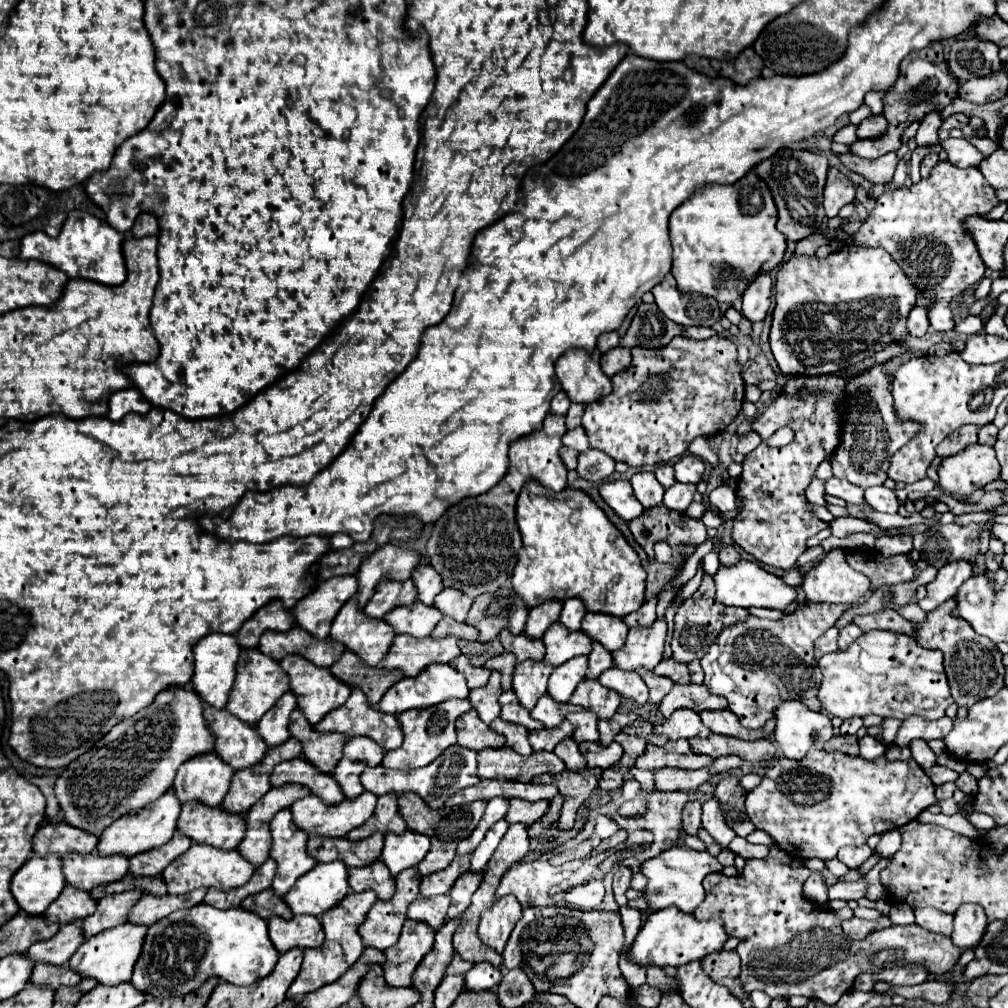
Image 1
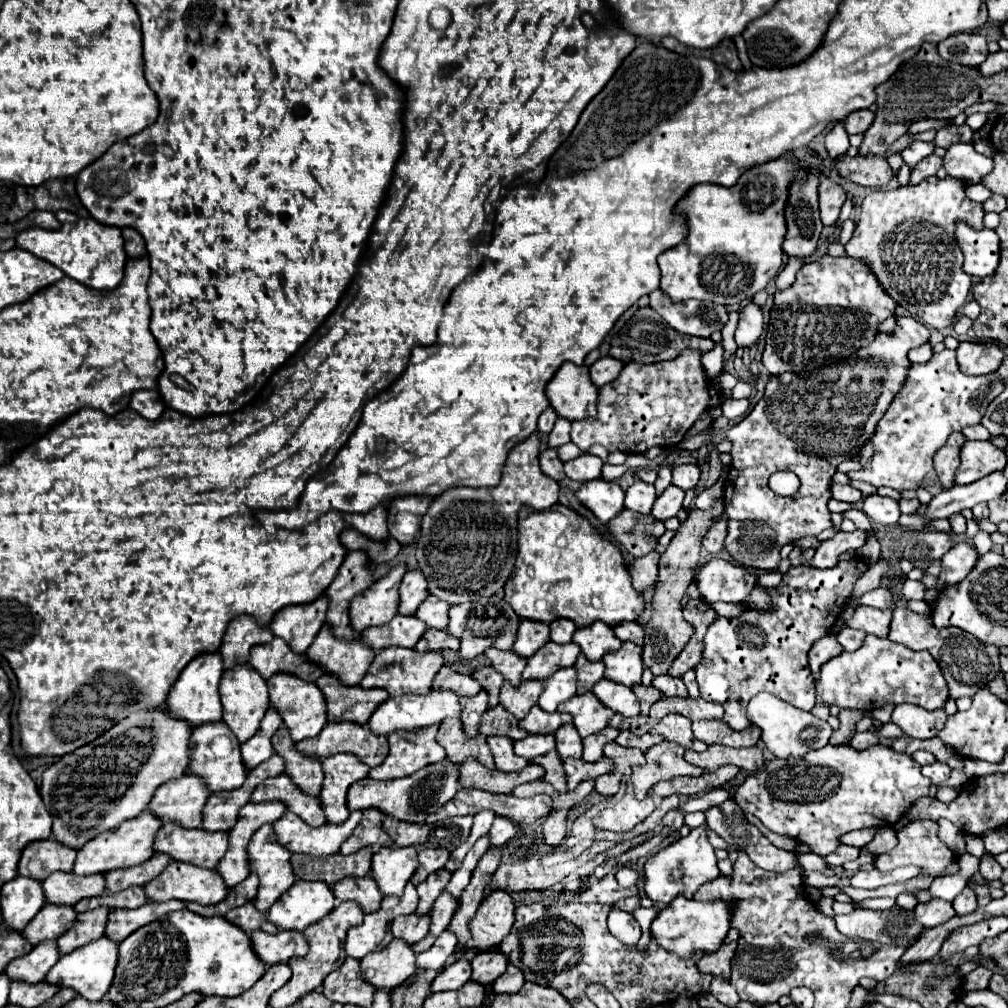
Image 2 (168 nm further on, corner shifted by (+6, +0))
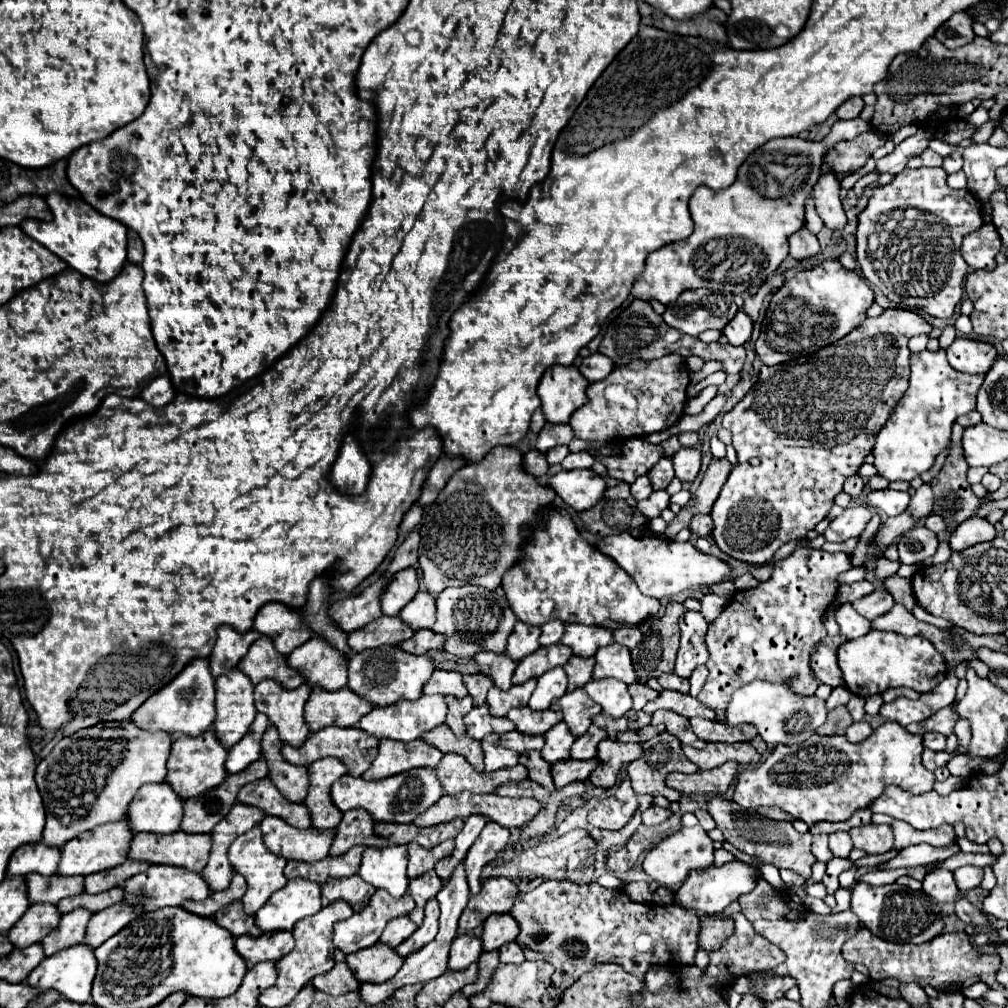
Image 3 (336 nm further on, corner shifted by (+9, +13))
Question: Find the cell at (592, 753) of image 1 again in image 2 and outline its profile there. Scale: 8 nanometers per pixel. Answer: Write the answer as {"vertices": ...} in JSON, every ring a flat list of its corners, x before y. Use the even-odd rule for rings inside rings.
{"vertices":[[568,758,564,762,568,790,574,790,584,780,596,780,598,776,610,772,612,768,614,768,614,764,612,764,610,758,602,758,596,764,588,764,588,762,580,760,580,758]]}

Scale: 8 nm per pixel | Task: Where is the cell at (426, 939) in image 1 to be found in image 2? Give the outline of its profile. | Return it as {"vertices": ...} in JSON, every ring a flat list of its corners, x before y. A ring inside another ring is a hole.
{"vertices":[[394,938,382,952,360,960,360,972,374,988,396,988,416,972,416,954,410,944]]}

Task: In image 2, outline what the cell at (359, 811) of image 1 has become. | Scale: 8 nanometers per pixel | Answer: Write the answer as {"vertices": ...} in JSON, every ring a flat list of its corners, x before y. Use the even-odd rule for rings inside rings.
{"vertices":[[284,812,284,816,276,820,272,828,278,844,288,848,292,854,308,854,312,858,320,858,336,854,340,844,358,826,360,818,362,812,352,812,344,824,324,824,320,828,312,828,292,812]]}

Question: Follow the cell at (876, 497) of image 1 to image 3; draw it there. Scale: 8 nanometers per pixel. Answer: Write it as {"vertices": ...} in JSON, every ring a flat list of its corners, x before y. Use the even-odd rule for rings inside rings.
{"vertices":[[893,489,871,491,867,495,867,505,879,513,885,513,887,517,899,515,909,505,909,493,907,491,893,491]]}

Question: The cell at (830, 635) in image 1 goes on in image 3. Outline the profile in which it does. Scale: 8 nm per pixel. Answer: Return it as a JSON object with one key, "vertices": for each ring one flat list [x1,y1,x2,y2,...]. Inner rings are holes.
{"vertices":[[827,635,811,651,811,669,813,669,815,677,829,687,843,685,843,679,839,675,839,667,837,667,837,659,835,659,837,647,843,641,845,641,843,635]]}

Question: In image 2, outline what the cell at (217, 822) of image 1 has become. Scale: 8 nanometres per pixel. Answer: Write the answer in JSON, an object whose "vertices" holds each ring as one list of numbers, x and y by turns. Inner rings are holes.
{"vertices":[[164,824,154,840,154,854,168,854,176,862,214,870,228,848,228,834,204,832,202,828,184,830,178,824]]}

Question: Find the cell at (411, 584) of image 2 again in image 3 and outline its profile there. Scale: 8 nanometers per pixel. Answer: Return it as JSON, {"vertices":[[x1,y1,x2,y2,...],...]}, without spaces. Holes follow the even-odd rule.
{"vertices":[[413,567,401,569,381,595,381,609,385,615,397,615,419,591,419,577]]}

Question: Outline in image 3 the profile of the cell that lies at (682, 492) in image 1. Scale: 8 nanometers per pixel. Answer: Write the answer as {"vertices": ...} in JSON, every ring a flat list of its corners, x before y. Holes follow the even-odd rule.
{"vertices":[[653,491,645,501,639,501,637,507,643,515,647,515,649,519,657,517,665,507,669,507,669,499,671,495,667,491]]}

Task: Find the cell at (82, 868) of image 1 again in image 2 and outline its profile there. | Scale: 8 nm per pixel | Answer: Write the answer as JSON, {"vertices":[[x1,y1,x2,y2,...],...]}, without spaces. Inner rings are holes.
{"vertices":[[54,872,42,882,42,892,48,904,74,906,82,898,92,898,104,892,104,876,76,876,72,872]]}

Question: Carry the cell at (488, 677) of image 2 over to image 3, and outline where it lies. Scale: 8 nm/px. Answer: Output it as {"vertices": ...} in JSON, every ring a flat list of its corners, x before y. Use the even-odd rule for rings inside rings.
{"vertices":[[475,673,475,675,463,675,463,681,469,689,469,695,473,695,473,699,475,699,475,707,483,705,487,699,487,691,493,685,493,679,489,675]]}

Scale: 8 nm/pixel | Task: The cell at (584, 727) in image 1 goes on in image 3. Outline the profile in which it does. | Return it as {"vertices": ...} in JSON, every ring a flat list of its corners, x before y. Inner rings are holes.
{"vertices":[[561,721,555,727,551,727,551,731,547,731,545,741,547,743,541,749,541,755,549,763,555,763,559,759,569,759,569,753,571,753,571,745,575,741,575,735,569,731,567,723]]}

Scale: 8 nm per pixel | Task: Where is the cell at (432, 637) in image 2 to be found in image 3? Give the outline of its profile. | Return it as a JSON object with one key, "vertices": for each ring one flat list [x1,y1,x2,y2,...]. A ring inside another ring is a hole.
{"vertices":[[417,629,417,633,411,639,403,641,399,647,415,655,425,655,429,649,441,649,445,641,447,641,447,635,437,635,431,629]]}

